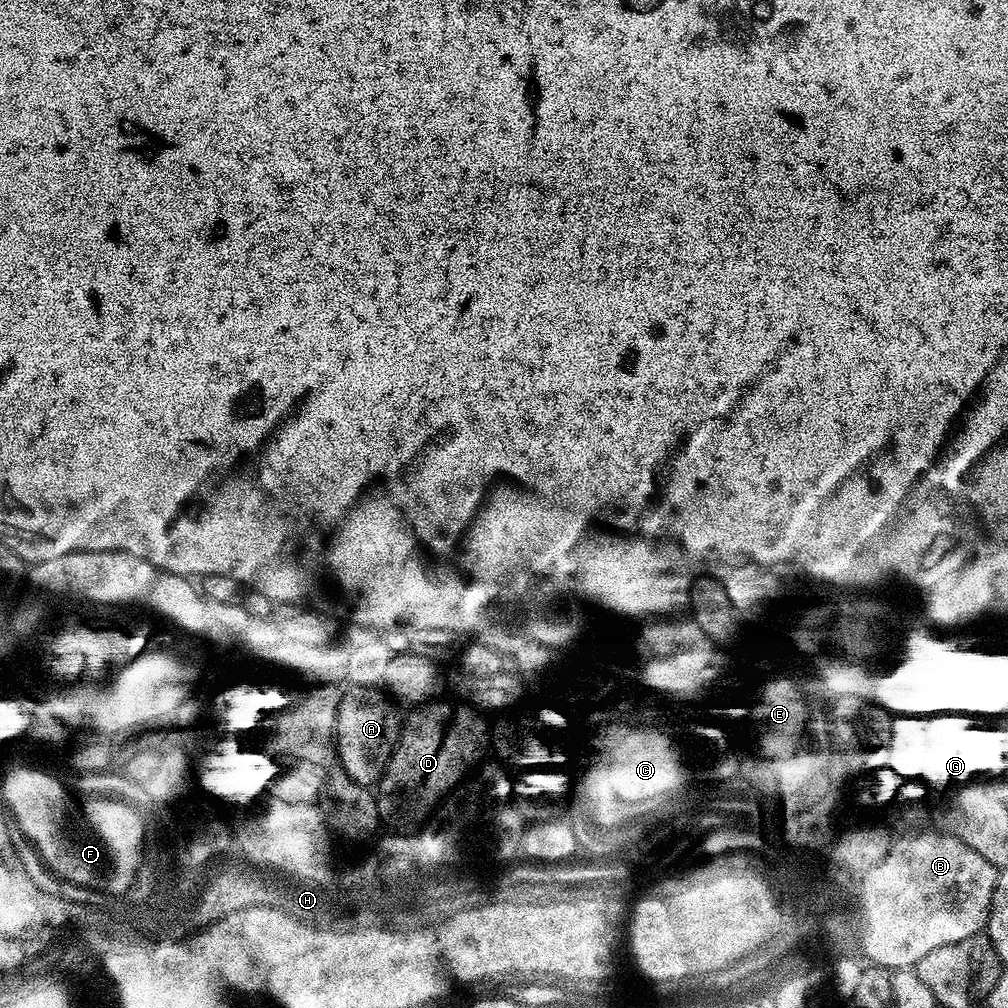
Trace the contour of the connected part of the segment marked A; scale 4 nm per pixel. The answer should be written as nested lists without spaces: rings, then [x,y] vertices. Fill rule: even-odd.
[[[349,687],[345,691],[338,706],[338,714],[334,721],[334,751],[340,757],[340,765],[344,772],[356,784],[372,786],[384,774],[396,742],[402,731],[401,717],[396,717],[393,701],[379,687]],[[381,692],[381,693],[380,693]]]

